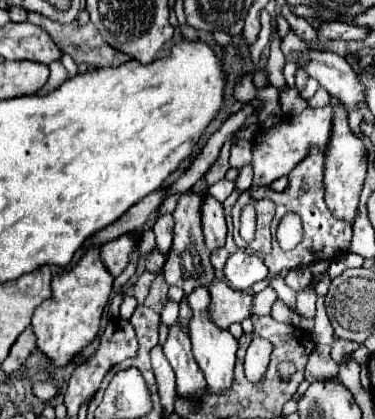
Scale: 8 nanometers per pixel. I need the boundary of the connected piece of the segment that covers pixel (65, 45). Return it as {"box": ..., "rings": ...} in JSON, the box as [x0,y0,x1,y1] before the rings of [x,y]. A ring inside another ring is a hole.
{"box":[42,17,132,67],"rings":[[[42,17],[42,29],[46,29],[48,35],[54,37],[56,45],[64,53],[70,53],[78,65],[86,63],[96,67],[116,67],[132,59],[118,49],[112,49],[92,23],[80,25],[74,21],[70,25],[60,25]]]}

